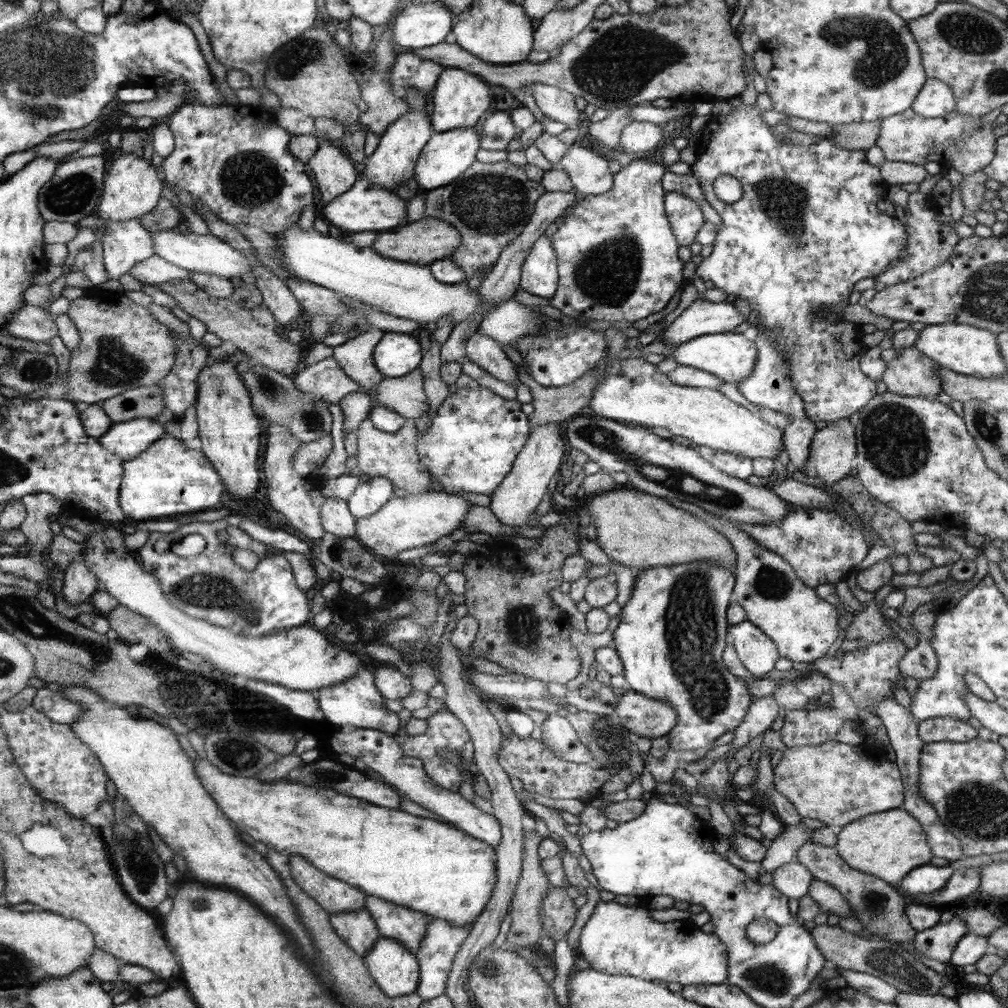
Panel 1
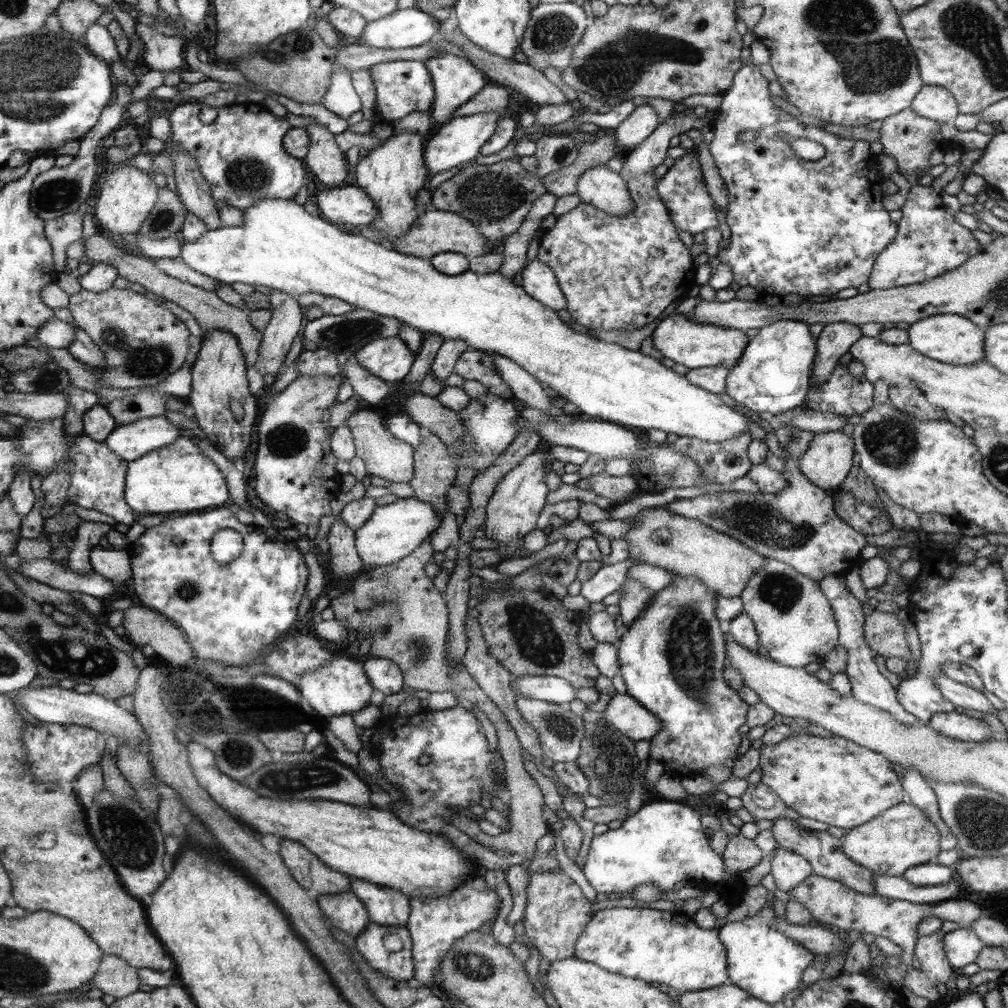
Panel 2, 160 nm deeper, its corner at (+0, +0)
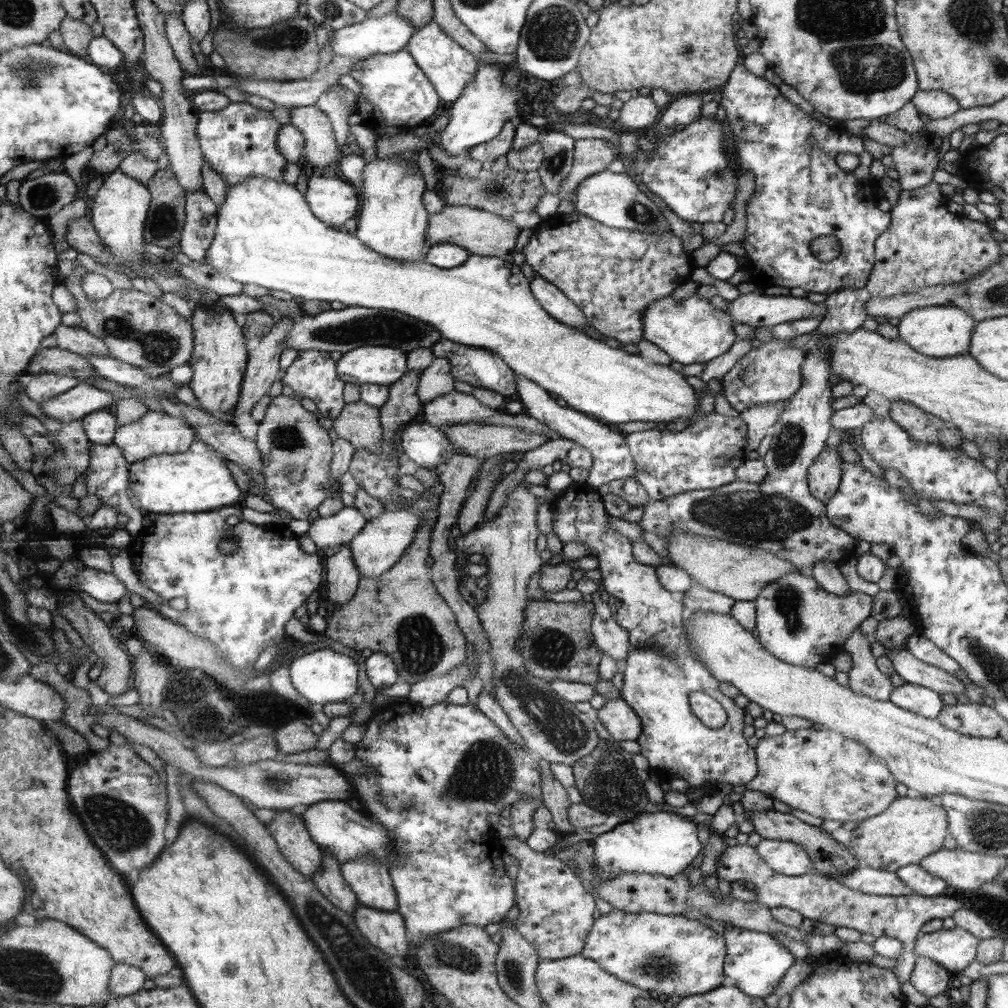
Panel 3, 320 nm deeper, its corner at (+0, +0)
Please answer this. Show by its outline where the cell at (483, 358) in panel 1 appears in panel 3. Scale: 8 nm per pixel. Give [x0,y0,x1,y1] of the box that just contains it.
[517,375,637,489]

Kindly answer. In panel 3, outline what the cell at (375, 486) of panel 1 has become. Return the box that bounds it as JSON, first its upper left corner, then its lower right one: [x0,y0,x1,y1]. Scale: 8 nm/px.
[307,506,368,550]

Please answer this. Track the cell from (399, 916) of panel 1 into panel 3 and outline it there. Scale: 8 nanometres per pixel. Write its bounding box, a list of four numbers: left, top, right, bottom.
[340,855,399,911]

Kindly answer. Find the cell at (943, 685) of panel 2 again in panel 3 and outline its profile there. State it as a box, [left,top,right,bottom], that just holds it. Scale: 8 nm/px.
[885,649,966,695]

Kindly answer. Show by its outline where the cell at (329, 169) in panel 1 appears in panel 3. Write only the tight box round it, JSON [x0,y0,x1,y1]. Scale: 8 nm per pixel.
[290,105,340,172]

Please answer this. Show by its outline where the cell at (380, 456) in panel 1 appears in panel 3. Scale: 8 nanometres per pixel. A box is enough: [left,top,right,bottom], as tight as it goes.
[332,400,384,453]

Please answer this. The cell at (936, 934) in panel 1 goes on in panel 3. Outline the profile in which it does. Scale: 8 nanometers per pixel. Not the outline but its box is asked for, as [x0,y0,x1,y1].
[909,956,957,999]

